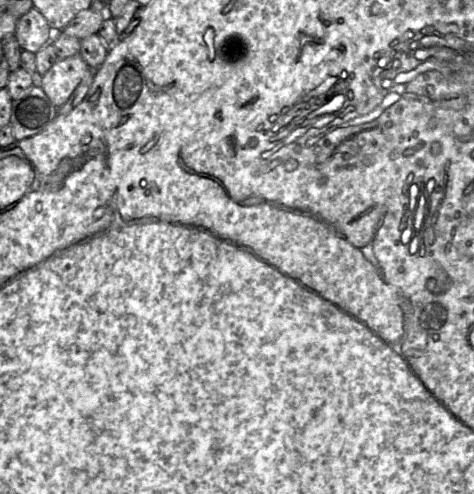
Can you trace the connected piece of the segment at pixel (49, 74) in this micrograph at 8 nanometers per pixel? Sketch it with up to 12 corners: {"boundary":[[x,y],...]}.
{"boundary":[[79,53],[35,73],[51,103],[67,102],[91,69]]}

